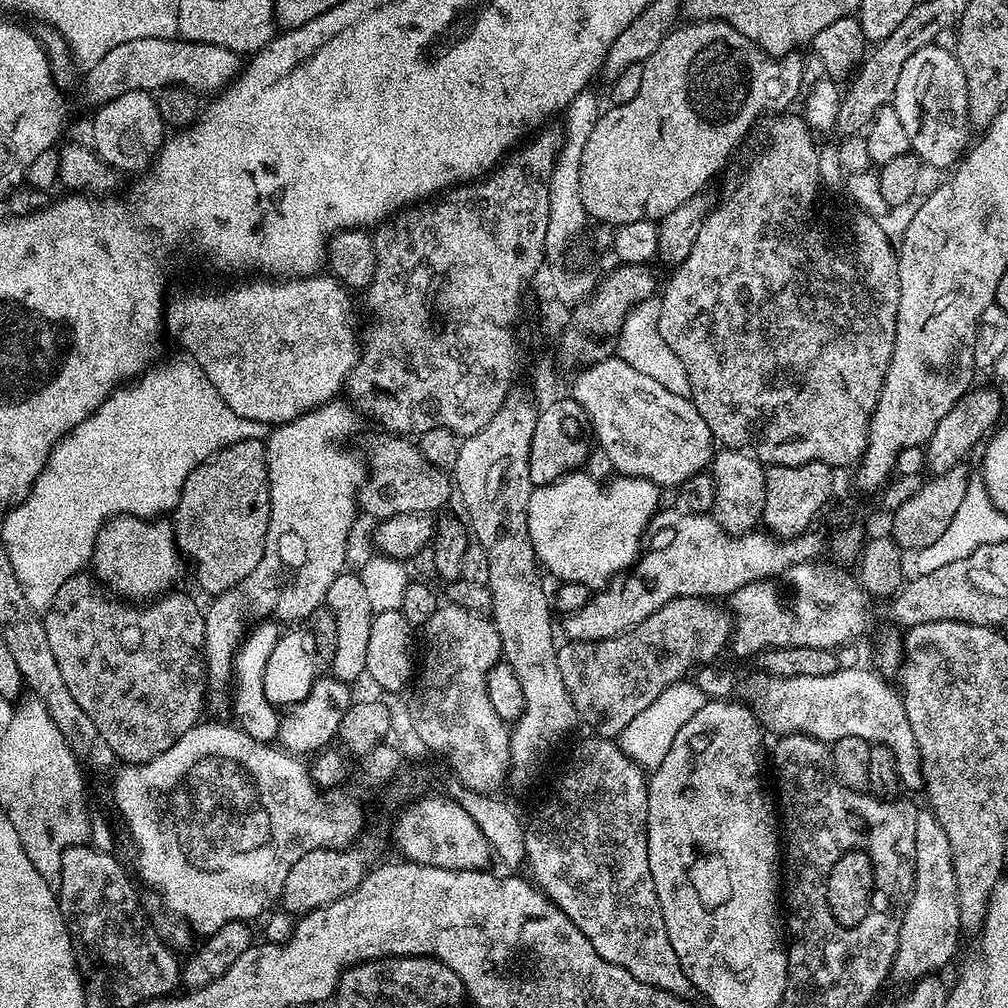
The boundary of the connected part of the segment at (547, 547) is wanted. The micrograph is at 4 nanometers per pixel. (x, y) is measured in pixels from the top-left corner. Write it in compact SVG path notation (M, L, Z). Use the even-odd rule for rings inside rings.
M577 470L552 484L533 487L528 495L528 512L524 515L528 538L532 549L536 551L537 561L543 567L545 564L557 576L557 581L582 582L590 590L599 590L617 574L631 569L637 559L648 532L648 524L661 507L662 492L657 485L637 476L617 475L615 479L609 484L599 484L594 477L587 476L584 470Z

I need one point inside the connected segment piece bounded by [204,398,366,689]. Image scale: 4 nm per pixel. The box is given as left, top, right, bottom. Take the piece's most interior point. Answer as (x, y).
(313, 486)

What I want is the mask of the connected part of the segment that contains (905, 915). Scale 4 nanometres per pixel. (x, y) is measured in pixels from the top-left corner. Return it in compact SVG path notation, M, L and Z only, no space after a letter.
M920 810L917 814L912 863L912 893L909 894L908 905L900 916L898 946L892 958L890 972L900 980L916 982L929 974L936 974L939 968L946 967L948 959L956 952L956 883L950 844L946 842L946 832L930 810Z

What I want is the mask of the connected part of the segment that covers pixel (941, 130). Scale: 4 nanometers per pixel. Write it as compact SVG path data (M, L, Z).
M930 43L906 59L898 75L890 106L896 111L902 130L906 130L909 149L927 167L929 164L932 168L951 169L970 144L967 80L955 55L949 49L947 52L938 47Z

